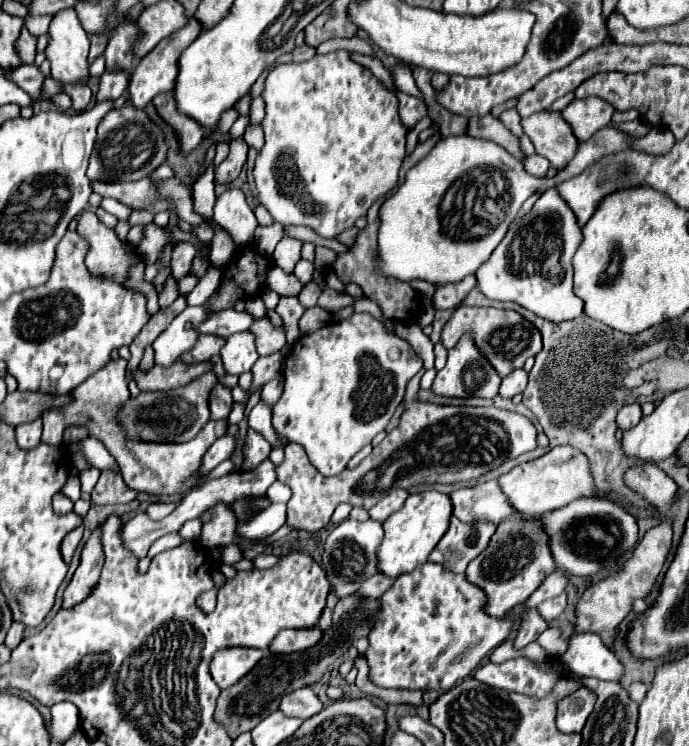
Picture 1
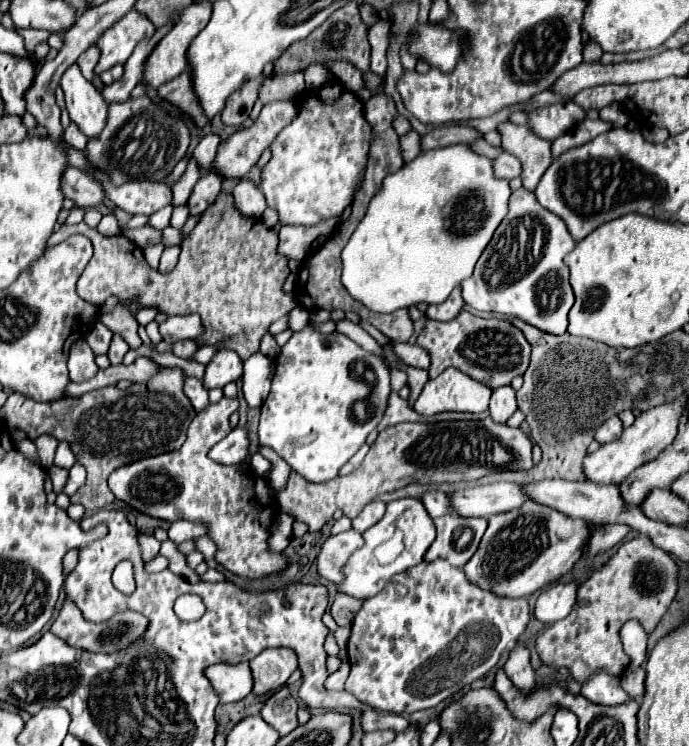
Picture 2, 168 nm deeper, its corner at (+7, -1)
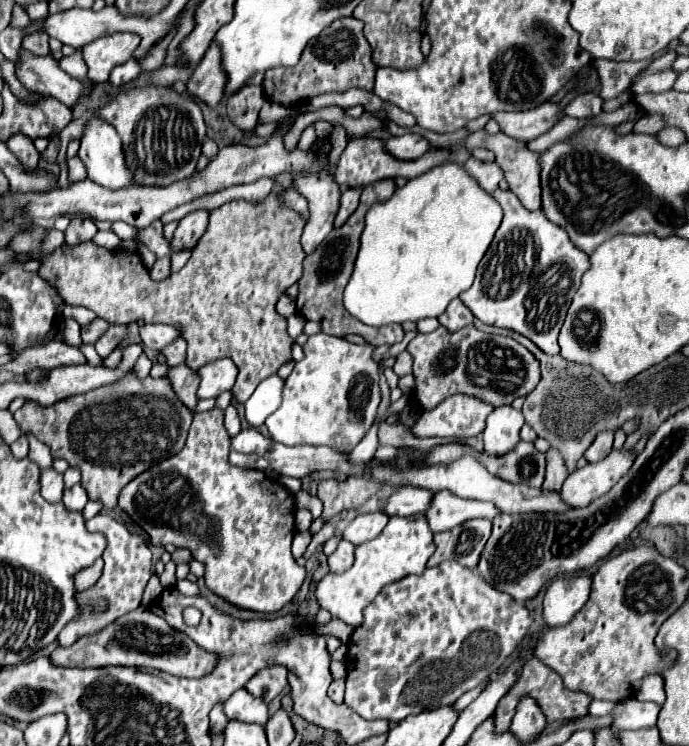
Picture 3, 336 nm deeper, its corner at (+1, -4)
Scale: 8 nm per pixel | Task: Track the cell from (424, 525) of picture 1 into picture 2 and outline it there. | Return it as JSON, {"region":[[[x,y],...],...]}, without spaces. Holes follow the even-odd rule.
{"region":[[[401,498],[387,504],[385,516],[371,526],[365,536],[365,546],[359,548],[343,568],[345,582],[339,586],[339,592],[347,592],[355,598],[371,598],[379,594],[391,578],[423,560],[423,554],[435,540],[435,524],[427,514],[419,498]]]}

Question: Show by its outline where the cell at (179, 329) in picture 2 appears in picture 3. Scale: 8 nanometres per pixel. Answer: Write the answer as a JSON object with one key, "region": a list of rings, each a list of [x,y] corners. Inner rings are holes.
{"region":[[[145,323],[139,327],[139,335],[145,347],[161,351],[169,341],[179,337],[179,331],[173,329],[171,325],[155,325],[155,323]]]}

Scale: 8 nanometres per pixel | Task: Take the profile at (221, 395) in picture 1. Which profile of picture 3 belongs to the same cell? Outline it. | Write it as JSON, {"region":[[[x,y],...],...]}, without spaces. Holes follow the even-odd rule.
{"region":[[[185,363],[177,365],[177,367],[169,367],[167,371],[167,379],[171,381],[171,387],[175,391],[175,395],[181,399],[181,403],[189,409],[195,409],[197,405],[197,373],[193,369],[189,369]]]}

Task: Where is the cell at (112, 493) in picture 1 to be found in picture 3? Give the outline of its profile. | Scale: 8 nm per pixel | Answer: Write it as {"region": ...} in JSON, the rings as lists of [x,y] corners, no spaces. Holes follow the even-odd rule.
{"region":[[[129,371],[123,379],[111,385],[103,385],[83,395],[67,397],[49,407],[41,407],[35,401],[27,401],[19,411],[15,411],[13,417],[23,431],[31,431],[35,439],[45,443],[51,449],[53,457],[67,459],[71,467],[77,467],[81,471],[83,487],[87,489],[89,499],[101,501],[105,509],[113,509],[117,505],[121,489],[129,481],[153,467],[153,463],[161,463],[185,447],[193,413],[191,409],[181,405],[177,395],[173,395],[167,377],[139,379],[133,371]]]}

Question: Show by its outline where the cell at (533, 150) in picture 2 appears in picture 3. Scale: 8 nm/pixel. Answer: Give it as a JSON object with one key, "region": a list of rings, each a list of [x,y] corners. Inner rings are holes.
{"region":[[[475,131],[469,137],[465,137],[465,141],[461,145],[449,145],[445,149],[459,151],[461,147],[465,147],[467,151],[473,151],[477,147],[483,147],[483,149],[493,151],[495,153],[495,161],[497,161],[497,165],[503,171],[503,177],[509,183],[509,191],[513,191],[519,197],[519,201],[523,203],[523,207],[527,211],[541,209],[541,187],[539,187],[539,169],[537,169],[537,157],[539,157],[539,153],[529,151],[523,141],[513,141],[511,137],[505,137],[503,133],[487,135],[485,131]]]}

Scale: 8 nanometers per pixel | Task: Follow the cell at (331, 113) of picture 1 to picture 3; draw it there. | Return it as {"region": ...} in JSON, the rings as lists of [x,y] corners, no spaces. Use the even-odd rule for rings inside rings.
{"region":[[[323,173],[309,175],[309,177],[295,175],[297,191],[301,195],[307,195],[309,191],[309,197],[305,197],[309,201],[309,221],[301,237],[301,245],[305,253],[313,253],[313,249],[317,249],[317,245],[329,235],[329,231],[333,229],[333,221],[339,211],[339,199],[341,199],[339,185],[329,177],[319,179],[317,185],[309,189],[309,181],[317,177],[323,177]]]}

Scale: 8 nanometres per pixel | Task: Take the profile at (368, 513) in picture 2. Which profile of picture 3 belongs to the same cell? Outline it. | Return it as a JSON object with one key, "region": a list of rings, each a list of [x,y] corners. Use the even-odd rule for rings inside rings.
{"region":[[[375,511],[375,513],[359,513],[345,529],[343,529],[343,539],[357,545],[363,545],[371,539],[375,539],[383,527],[387,525],[389,517],[385,517],[385,513]]]}

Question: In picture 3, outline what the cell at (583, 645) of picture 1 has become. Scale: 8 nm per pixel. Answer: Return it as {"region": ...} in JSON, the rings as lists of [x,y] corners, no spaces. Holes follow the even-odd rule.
{"region":[[[629,699],[629,701],[619,701],[611,715],[615,717],[613,725],[619,729],[649,729],[655,725],[657,713],[659,705]]]}

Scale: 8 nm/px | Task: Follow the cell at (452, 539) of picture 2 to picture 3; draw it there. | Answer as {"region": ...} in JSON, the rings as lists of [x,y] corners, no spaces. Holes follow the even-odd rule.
{"region":[[[471,519],[457,525],[451,531],[437,533],[433,537],[437,549],[427,561],[427,567],[439,565],[445,559],[459,559],[461,565],[475,569],[489,535],[491,535],[489,519]]]}

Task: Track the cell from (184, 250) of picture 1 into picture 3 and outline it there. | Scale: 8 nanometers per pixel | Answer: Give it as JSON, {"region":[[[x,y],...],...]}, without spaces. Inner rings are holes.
{"region":[[[169,257],[157,259],[155,265],[149,269],[149,277],[151,277],[153,281],[163,281],[163,279],[167,279],[167,277],[169,277],[169,263],[171,263]]]}

